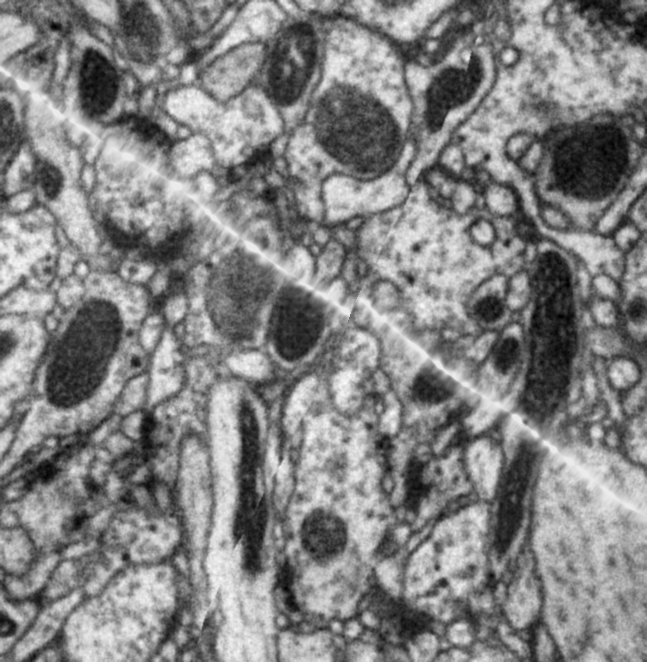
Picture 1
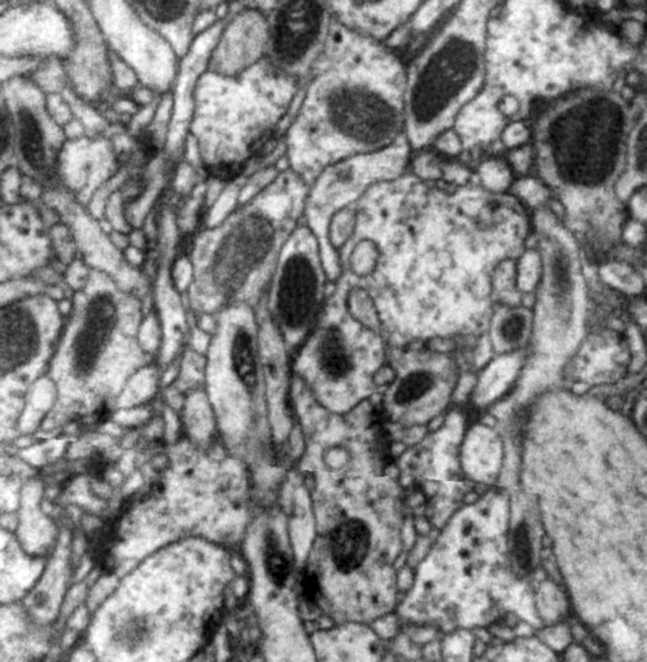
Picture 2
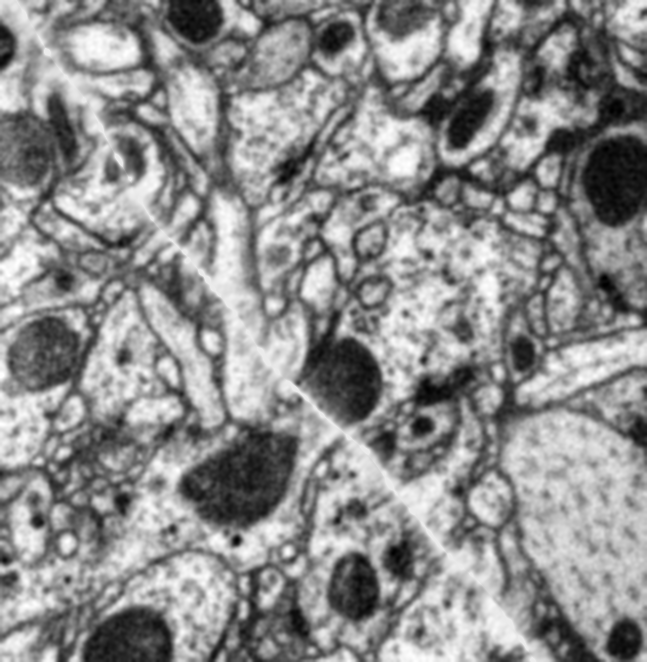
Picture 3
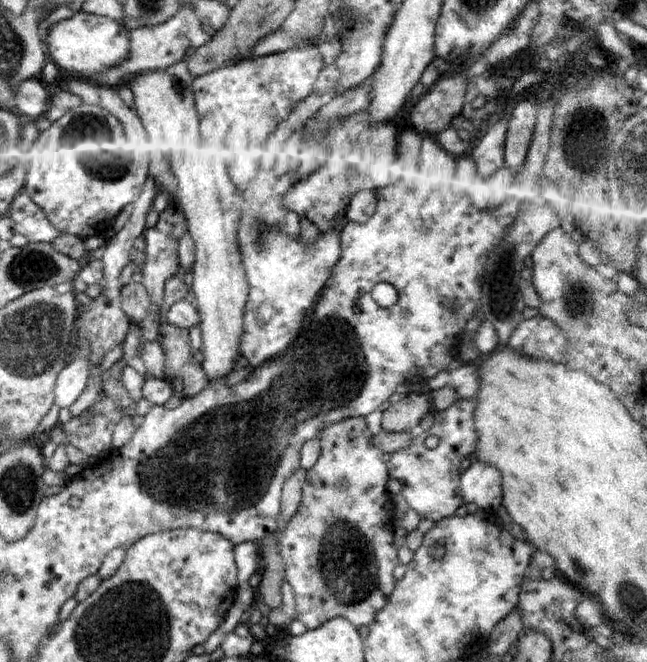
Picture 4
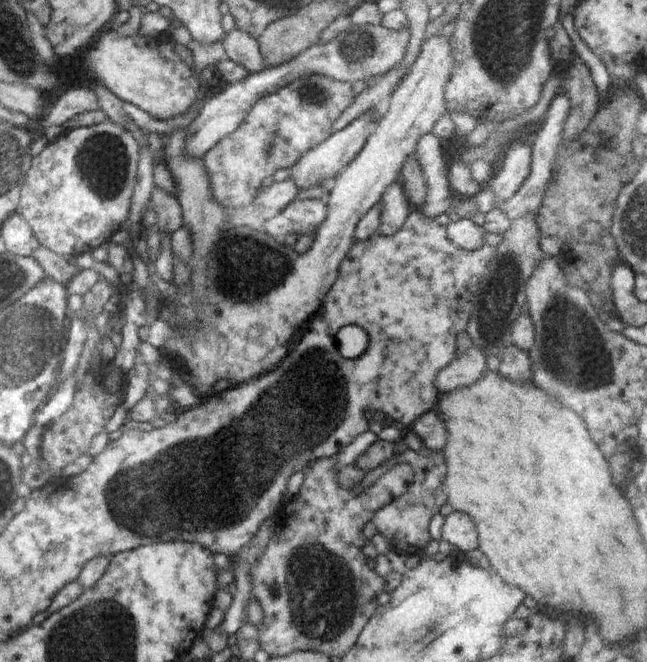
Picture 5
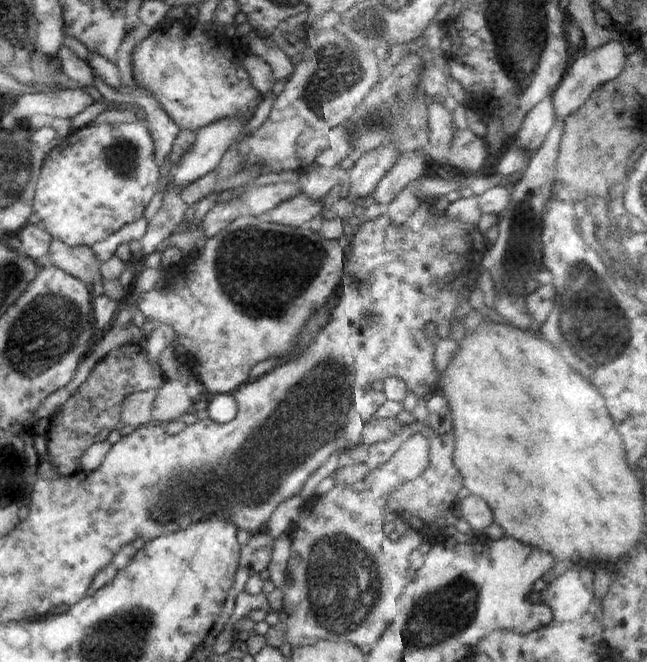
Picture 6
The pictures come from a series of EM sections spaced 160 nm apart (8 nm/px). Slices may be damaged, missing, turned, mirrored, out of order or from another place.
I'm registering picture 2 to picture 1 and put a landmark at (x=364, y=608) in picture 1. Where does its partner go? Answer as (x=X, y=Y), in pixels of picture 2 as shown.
(x=400, y=603)

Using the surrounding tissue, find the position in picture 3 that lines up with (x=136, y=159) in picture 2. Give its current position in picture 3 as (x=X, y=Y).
(x=169, y=179)

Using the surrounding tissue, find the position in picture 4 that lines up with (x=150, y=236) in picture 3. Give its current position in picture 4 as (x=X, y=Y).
(x=128, y=224)

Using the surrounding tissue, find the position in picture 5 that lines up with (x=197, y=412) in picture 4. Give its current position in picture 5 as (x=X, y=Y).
(x=183, y=438)

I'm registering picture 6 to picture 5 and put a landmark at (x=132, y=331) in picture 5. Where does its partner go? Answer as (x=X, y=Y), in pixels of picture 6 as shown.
(x=154, y=329)

